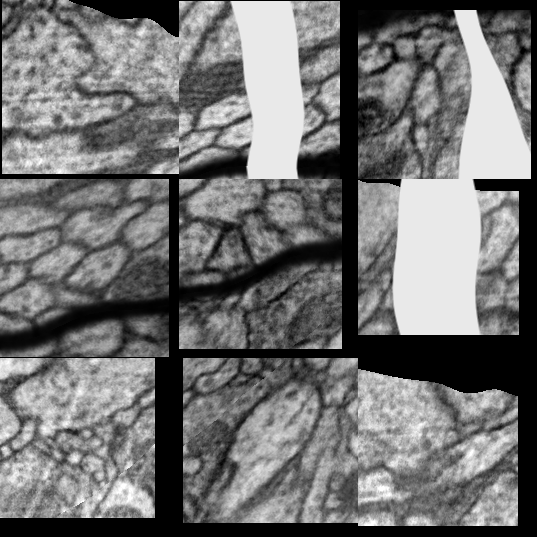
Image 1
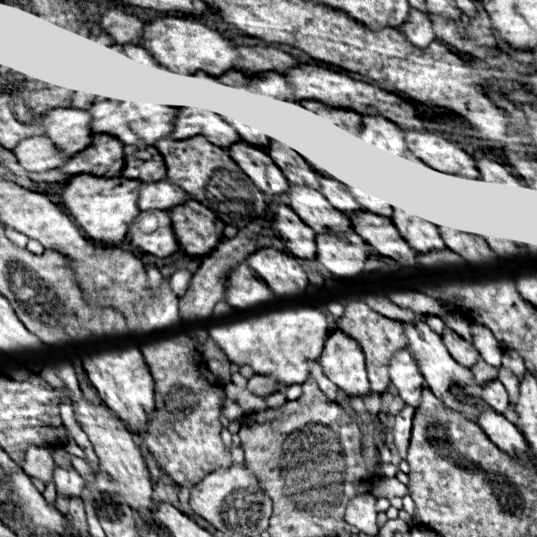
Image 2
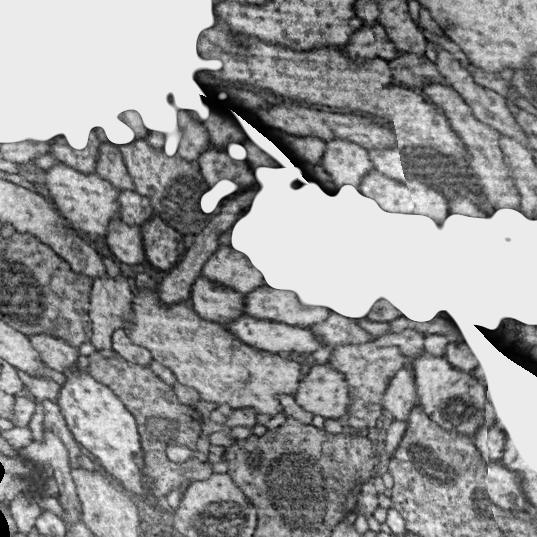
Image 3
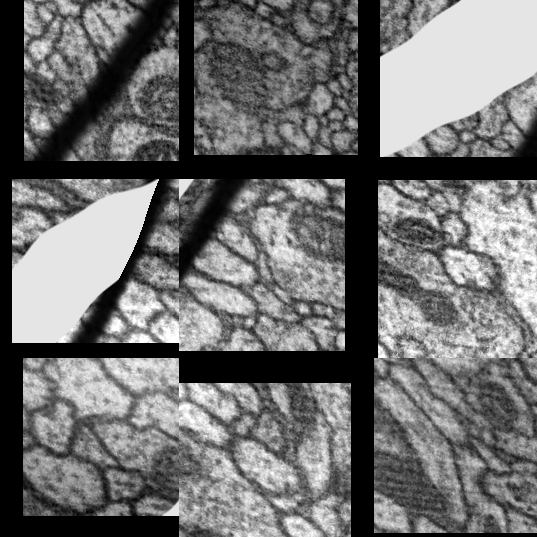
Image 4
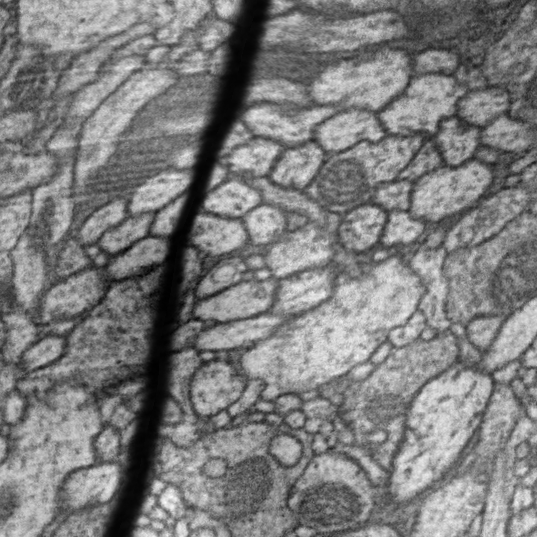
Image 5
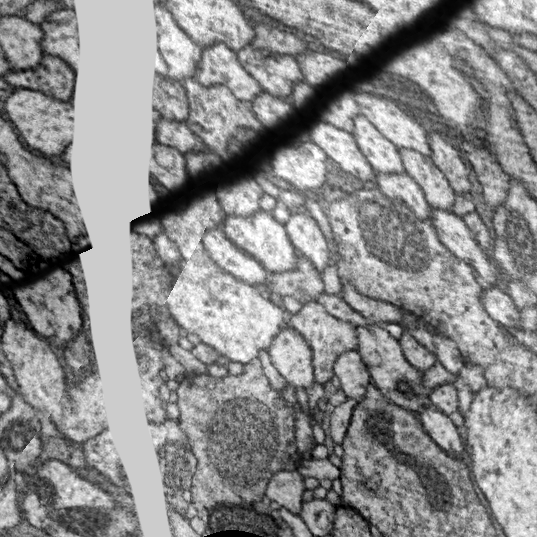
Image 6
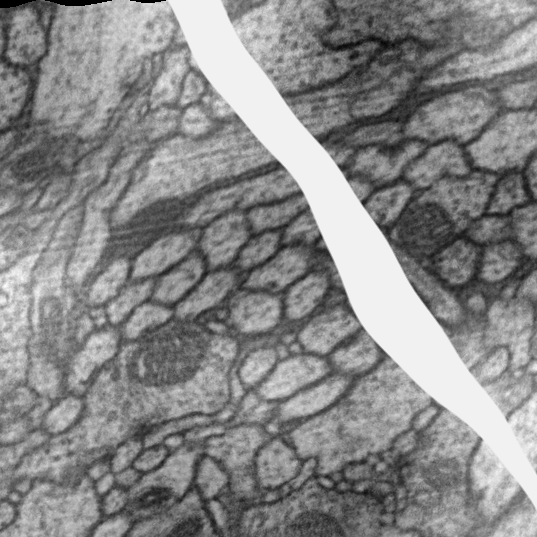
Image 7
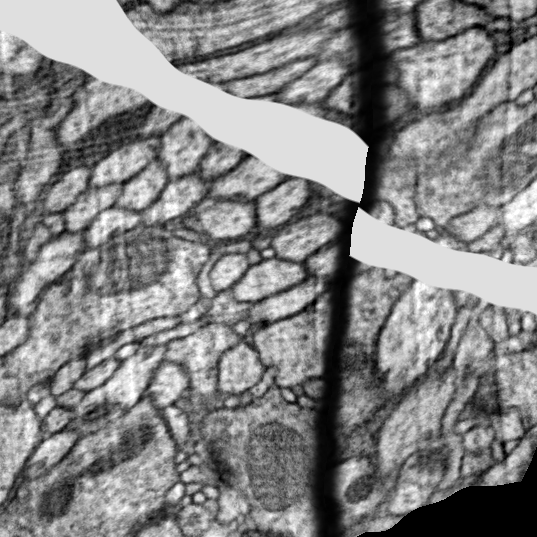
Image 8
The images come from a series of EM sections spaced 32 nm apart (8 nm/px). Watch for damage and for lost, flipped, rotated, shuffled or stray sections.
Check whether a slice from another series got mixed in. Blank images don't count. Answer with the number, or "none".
none

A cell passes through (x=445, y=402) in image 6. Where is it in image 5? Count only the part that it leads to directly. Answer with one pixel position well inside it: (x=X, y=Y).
(x=106, y=446)

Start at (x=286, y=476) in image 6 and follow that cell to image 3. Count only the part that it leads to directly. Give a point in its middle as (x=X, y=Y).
(x=343, y=534)

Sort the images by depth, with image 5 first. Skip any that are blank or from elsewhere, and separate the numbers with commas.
5, 4, 1, 3, 7, 8, 2, 6

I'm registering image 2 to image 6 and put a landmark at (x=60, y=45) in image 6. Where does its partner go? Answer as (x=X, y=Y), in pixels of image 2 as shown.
(x=104, y=123)

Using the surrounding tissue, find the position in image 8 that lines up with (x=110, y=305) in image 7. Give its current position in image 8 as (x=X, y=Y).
(x=68, y=213)

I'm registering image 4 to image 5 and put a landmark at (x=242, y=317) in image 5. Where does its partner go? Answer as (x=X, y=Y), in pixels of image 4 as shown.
(x=219, y=279)

